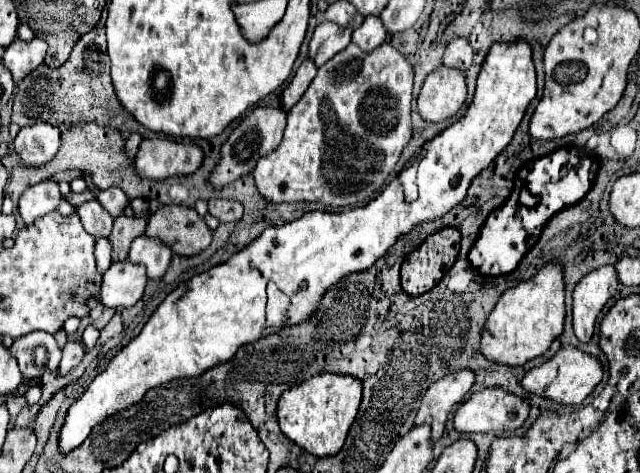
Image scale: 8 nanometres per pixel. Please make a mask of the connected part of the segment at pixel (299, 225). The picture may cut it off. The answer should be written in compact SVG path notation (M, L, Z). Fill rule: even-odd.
M527 42L519 44L493 44L477 80L477 90L473 96L473 102L467 110L467 114L455 122L453 126L445 128L441 134L437 134L431 142L423 146L423 156L417 152L409 164L417 164L417 186L419 186L419 198L415 202L407 202L401 190L399 178L395 178L373 202L367 206L347 210L347 212L305 212L301 218L271 226L267 228L255 242L245 246L241 252L237 252L227 262L193 276L187 284L181 284L175 292L171 292L161 306L153 312L149 322L143 326L141 334L131 340L111 362L109 366L89 384L87 392L69 408L63 430L59 434L59 446L61 452L71 452L83 440L89 436L93 426L103 422L107 416L125 410L127 406L139 402L147 390L163 386L171 380L181 378L193 378L201 376L203 372L211 370L217 364L229 362L237 350L245 344L257 342L263 336L269 336L273 332L279 332L279 328L265 326L265 286L269 280L277 284L277 288L289 296L290 307L287 314L287 325L295 326L315 316L315 312L321 306L321 300L329 288L333 288L341 278L353 274L353 272L365 272L375 266L379 258L387 254L387 250L399 240L411 234L413 228L417 228L421 222L433 222L457 208L473 182L475 176L479 176L485 168L491 166L491 162L509 146L517 126L521 124L527 106L537 94L535 84L535 66L531 60L531 48Z

